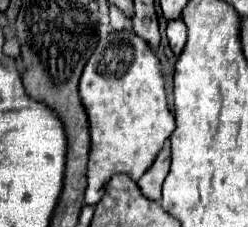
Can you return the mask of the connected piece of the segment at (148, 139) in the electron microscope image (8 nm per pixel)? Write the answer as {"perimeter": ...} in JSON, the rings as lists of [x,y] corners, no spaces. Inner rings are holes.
{"perimeter":[[[125,30],[99,40],[85,64],[79,92],[91,124],[85,204],[97,204],[113,174],[123,172],[139,180],[149,170],[165,140],[173,134],[175,118],[167,106],[161,60],[143,38]]]}

